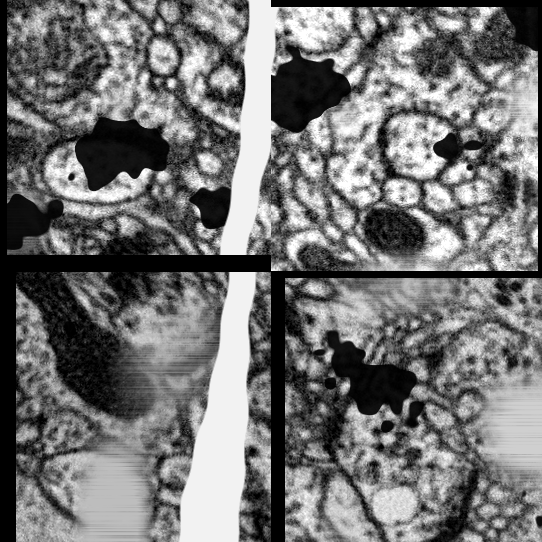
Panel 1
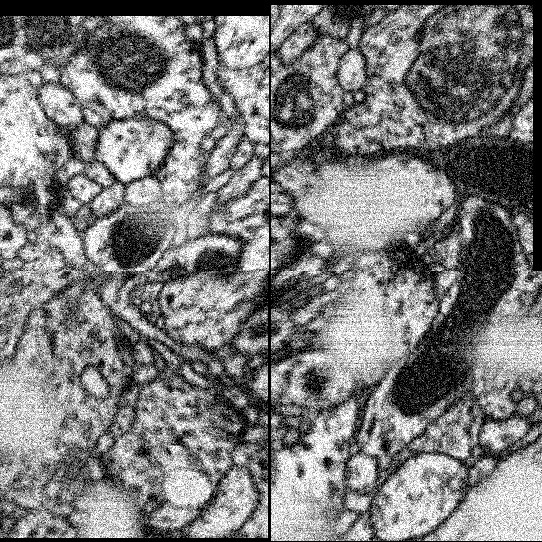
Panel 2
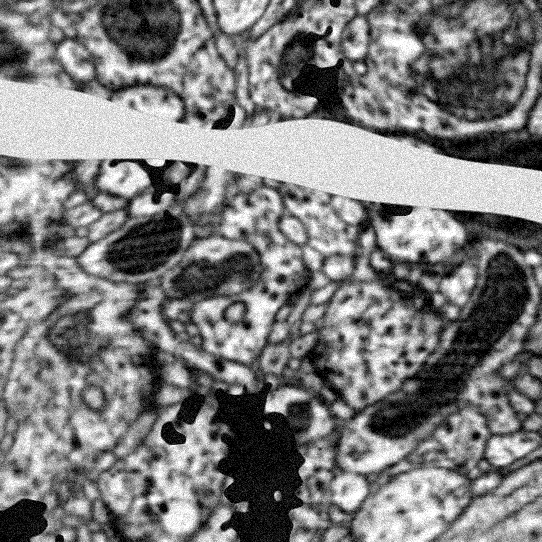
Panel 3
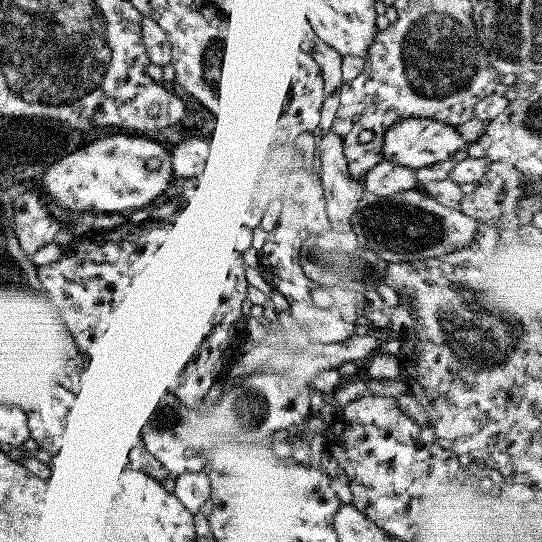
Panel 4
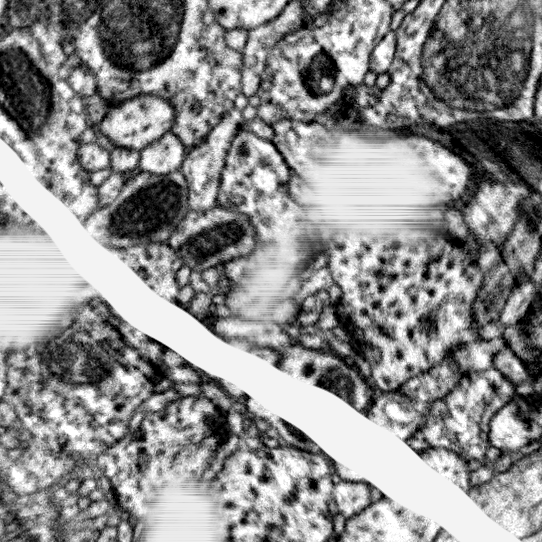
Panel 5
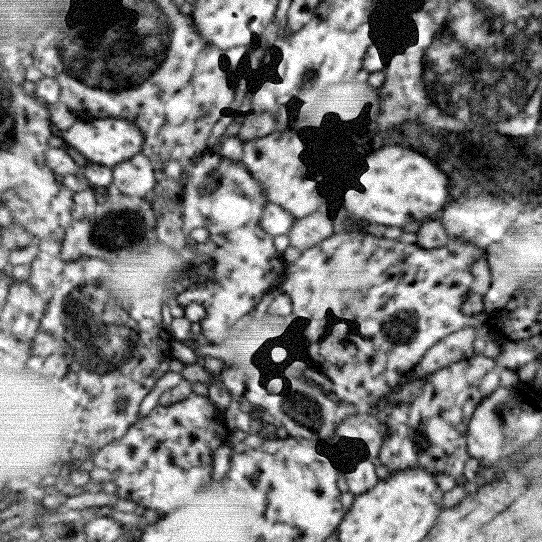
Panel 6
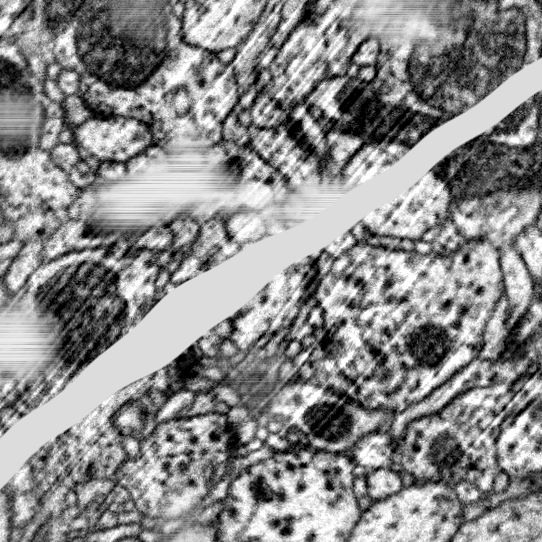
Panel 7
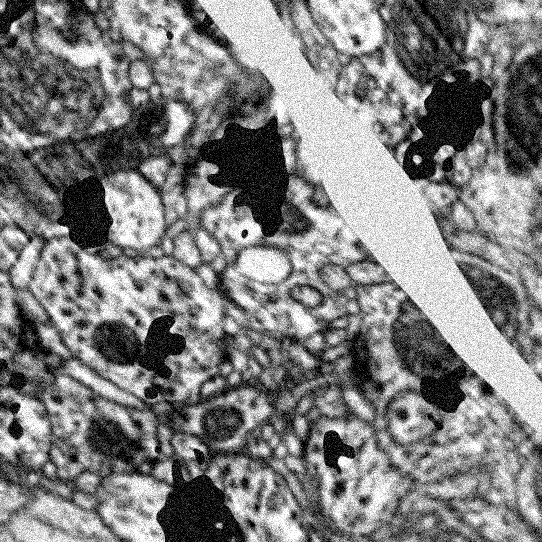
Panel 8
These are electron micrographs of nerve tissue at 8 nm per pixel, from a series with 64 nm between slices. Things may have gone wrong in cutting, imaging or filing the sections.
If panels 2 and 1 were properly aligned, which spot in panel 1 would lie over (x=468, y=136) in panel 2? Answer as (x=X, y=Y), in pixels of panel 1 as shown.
(x=35, y=119)

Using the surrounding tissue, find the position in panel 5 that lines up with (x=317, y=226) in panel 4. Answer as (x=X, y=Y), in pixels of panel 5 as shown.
(x=234, y=196)

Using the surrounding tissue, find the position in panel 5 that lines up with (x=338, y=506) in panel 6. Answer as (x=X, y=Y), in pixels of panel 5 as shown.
(x=328, y=523)

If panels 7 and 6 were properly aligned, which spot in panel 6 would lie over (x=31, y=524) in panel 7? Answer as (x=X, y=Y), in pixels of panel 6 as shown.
(x=5, y=501)

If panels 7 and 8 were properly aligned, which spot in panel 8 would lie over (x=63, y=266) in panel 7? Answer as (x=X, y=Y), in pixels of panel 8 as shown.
(x=484, y=268)

